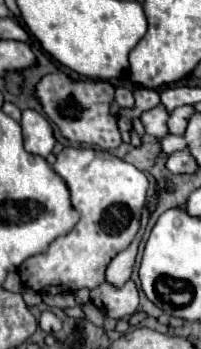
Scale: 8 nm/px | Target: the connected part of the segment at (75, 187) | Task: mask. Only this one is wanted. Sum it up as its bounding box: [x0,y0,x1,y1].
[19,148,147,292]

